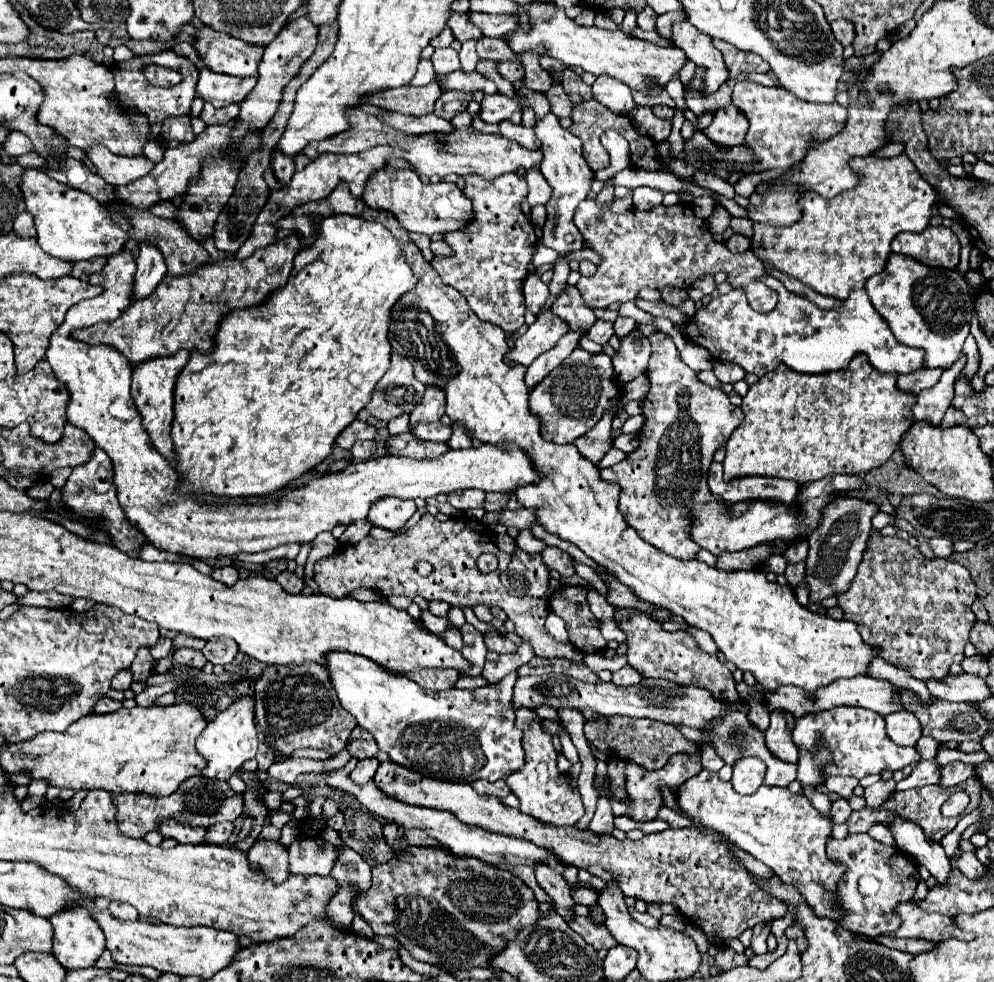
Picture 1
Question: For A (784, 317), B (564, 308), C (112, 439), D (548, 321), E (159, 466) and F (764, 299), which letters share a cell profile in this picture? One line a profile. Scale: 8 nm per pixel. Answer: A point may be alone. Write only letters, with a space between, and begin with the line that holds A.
A
B
C E
D
F

